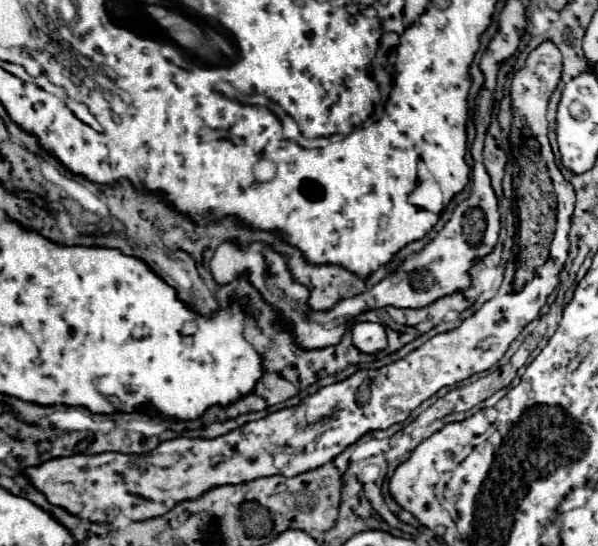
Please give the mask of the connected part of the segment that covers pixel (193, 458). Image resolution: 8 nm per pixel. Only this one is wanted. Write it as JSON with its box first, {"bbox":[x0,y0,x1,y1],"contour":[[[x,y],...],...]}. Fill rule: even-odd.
{"bbox":[26,42,576,522],"contour":[[[544,42],[534,52],[530,52],[530,56],[526,60],[526,66],[516,72],[516,76],[512,78],[512,88],[510,88],[510,98],[512,98],[512,110],[514,110],[515,118],[540,118],[540,125],[535,121],[535,125],[532,127],[522,128],[520,137],[522,139],[532,137],[539,143],[541,158],[546,161],[546,168],[548,168],[550,178],[554,182],[556,230],[554,230],[554,238],[549,248],[549,258],[554,262],[554,265],[544,265],[545,268],[540,268],[534,274],[532,282],[524,284],[522,288],[514,288],[515,270],[512,267],[514,260],[509,261],[506,264],[502,288],[498,290],[498,294],[492,300],[488,300],[476,314],[466,318],[460,324],[460,328],[456,328],[454,332],[446,332],[446,334],[438,334],[438,336],[430,338],[424,346],[416,348],[406,358],[402,358],[402,360],[398,360],[390,366],[384,366],[380,370],[360,370],[344,382],[336,382],[332,386],[320,388],[316,394],[306,396],[298,406],[270,413],[262,420],[248,422],[248,424],[244,424],[244,426],[240,426],[240,428],[236,428],[236,430],[232,430],[224,436],[212,438],[212,440],[206,440],[206,438],[166,440],[156,450],[152,450],[148,454],[102,452],[102,454],[94,454],[94,456],[74,454],[74,456],[68,456],[68,458],[54,458],[54,460],[48,460],[48,462],[44,462],[36,468],[28,468],[26,476],[30,478],[30,482],[48,498],[50,504],[60,506],[60,508],[68,510],[70,514],[74,514],[78,518],[86,518],[90,522],[114,522],[114,518],[118,514],[124,514],[128,520],[148,520],[148,518],[156,518],[156,516],[166,514],[168,510],[172,510],[182,500],[200,498],[208,488],[214,488],[214,486],[242,484],[242,482],[250,482],[250,480],[256,480],[256,478],[262,478],[262,476],[274,476],[274,474],[282,474],[282,476],[290,478],[290,476],[298,476],[298,474],[316,470],[316,468],[328,464],[340,452],[344,452],[350,444],[354,444],[366,432],[386,430],[392,424],[404,422],[408,418],[408,414],[414,408],[420,406],[420,402],[434,396],[440,388],[458,384],[458,382],[468,380],[470,376],[474,376],[478,372],[490,370],[504,356],[504,352],[510,348],[510,344],[522,332],[522,328],[526,324],[530,324],[534,318],[538,318],[538,314],[540,314],[542,306],[546,304],[548,296],[558,286],[558,276],[560,276],[568,258],[570,248],[568,234],[572,214],[574,214],[574,204],[576,204],[576,192],[574,192],[574,186],[568,180],[564,180],[564,174],[560,172],[560,168],[554,162],[555,156],[548,138],[548,120],[546,117],[548,100],[550,100],[552,92],[556,90],[560,82],[562,63],[563,56],[556,50],[556,46],[552,42]],[[364,380],[370,380],[370,400],[364,406],[360,406],[356,402],[356,390],[360,388],[360,384]]]}

